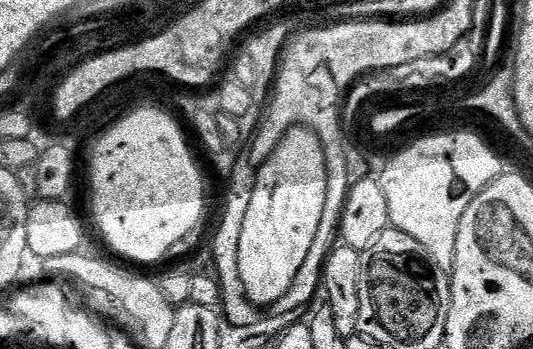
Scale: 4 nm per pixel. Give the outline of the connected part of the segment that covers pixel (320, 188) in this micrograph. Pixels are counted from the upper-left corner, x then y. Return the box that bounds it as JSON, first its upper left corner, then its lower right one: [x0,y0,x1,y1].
[237,128,327,308]

